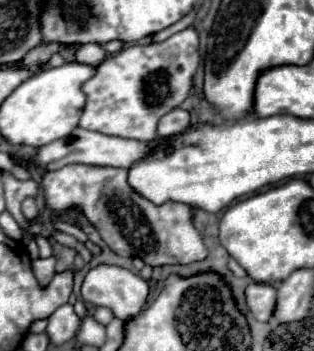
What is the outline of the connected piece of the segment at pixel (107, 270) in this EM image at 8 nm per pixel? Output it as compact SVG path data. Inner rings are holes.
M97 266L97 268L91 268L87 272L81 294L83 294L83 300L87 304L111 308L117 318L121 318L123 322L129 322L131 318L135 318L135 314L139 314L139 310L147 302L149 284L133 270L125 270L119 266Z

